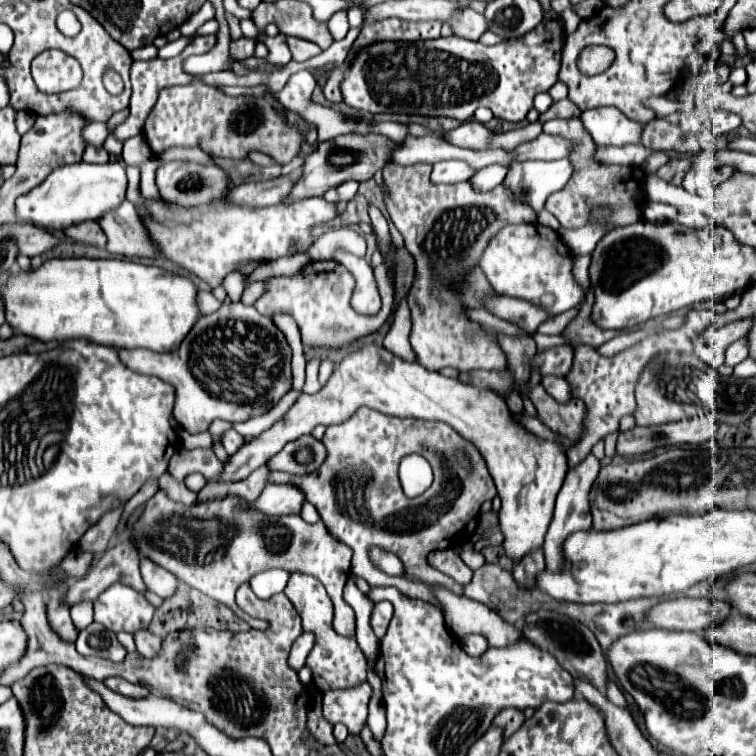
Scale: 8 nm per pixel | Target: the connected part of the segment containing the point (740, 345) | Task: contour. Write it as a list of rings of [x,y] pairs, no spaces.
[[[739,339],[739,341],[735,341],[735,343],[727,349],[727,355],[725,355],[725,365],[735,367],[735,365],[739,365],[743,359],[747,359],[747,355],[749,355],[749,349],[747,349],[747,339]]]

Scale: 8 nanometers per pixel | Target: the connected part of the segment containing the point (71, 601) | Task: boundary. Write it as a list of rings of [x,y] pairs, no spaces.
[[[117,543],[109,547],[91,567],[91,571],[77,579],[67,593],[63,595],[61,603],[73,607],[83,601],[95,601],[101,591],[111,587],[113,583],[123,583],[133,587],[139,593],[145,593],[147,587],[139,573],[139,553],[131,543]]]

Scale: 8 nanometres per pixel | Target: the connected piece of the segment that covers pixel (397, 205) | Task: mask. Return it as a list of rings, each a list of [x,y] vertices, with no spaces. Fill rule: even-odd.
[[[391,163],[383,168],[382,175],[389,191],[385,199],[386,209],[403,235],[405,247],[413,255],[417,269],[407,297],[413,323],[409,341],[417,355],[417,363],[429,371],[441,371],[445,367],[455,367],[457,371],[507,369],[507,357],[495,335],[481,331],[477,323],[469,323],[463,317],[463,305],[447,289],[447,283],[457,273],[477,265],[485,245],[501,227],[511,223],[533,223],[535,211],[527,203],[521,203],[521,199],[509,199],[505,185],[497,185],[493,191],[479,195],[469,181],[435,185],[429,179],[429,163],[406,167]]]

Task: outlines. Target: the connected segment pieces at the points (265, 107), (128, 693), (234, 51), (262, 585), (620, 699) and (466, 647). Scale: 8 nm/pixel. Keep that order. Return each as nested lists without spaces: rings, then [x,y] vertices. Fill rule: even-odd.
[[[193,77],[187,85],[165,87],[145,119],[143,135],[153,151],[163,151],[173,145],[201,147],[211,157],[219,159],[245,159],[251,151],[271,155],[279,163],[289,163],[299,155],[305,131],[287,121],[285,107],[273,97],[271,87],[265,83],[267,95],[231,97],[219,85],[207,83],[203,77]]]
[[[109,677],[109,679],[105,679],[103,683],[105,683],[111,691],[121,693],[121,695],[125,695],[125,697],[147,697],[147,695],[149,695],[149,691],[147,691],[145,687],[135,685],[135,683],[129,683],[129,681],[125,681],[125,679]]]
[[[241,37],[237,41],[231,41],[231,57],[233,59],[249,59],[255,55],[255,47],[257,47],[257,39]]]
[[[285,569],[261,571],[251,579],[251,589],[259,599],[269,599],[275,593],[281,593],[287,587],[291,573]]]
[[[609,679],[609,681],[607,681],[607,697],[611,699],[611,703],[617,703],[617,705],[623,705],[623,707],[627,707],[623,693],[619,691],[619,687],[615,685],[615,681],[613,681],[613,679]]]
[[[470,634],[462,638],[461,646],[464,651],[467,651],[471,657],[477,657],[477,655],[483,655],[487,649],[489,649],[489,643],[483,635]]]

